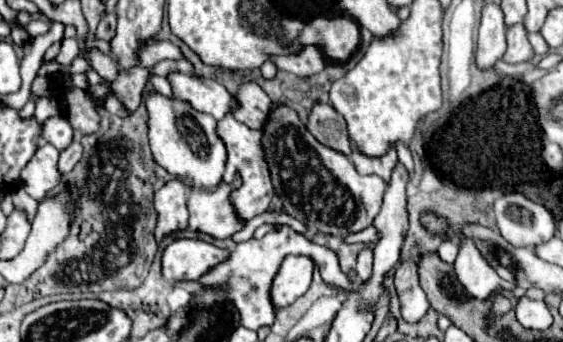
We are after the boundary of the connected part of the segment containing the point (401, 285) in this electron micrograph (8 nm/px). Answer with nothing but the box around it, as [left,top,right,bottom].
[395,261,429,323]

